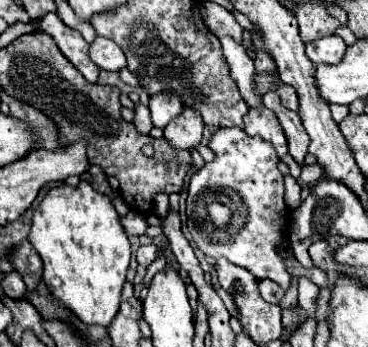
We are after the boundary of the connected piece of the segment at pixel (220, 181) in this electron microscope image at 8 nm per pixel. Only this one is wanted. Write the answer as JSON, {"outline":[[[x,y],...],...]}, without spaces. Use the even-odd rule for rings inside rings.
{"outline":[[[239,127],[217,129],[209,137],[209,149],[215,153],[215,159],[203,163],[189,179],[189,233],[205,255],[215,259],[225,257],[231,263],[245,267],[257,279],[263,279],[259,283],[261,297],[267,303],[279,303],[285,295],[283,291],[291,287],[291,275],[275,249],[289,227],[291,213],[283,201],[283,175],[277,169],[279,157],[271,143],[259,139],[259,135],[251,137]],[[229,195],[241,195],[241,207],[235,203],[235,211],[223,203],[223,199],[231,199]]]}

